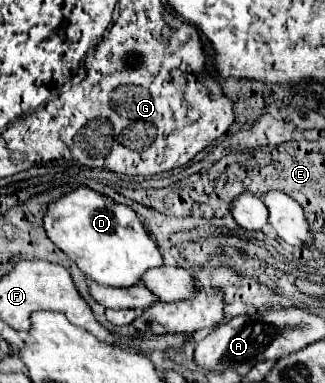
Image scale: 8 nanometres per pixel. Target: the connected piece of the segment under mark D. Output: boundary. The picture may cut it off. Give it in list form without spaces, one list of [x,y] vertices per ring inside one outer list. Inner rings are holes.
[[[78,188],[52,202],[44,216],[44,228],[48,238],[72,258],[88,278],[104,286],[136,286],[142,282],[146,270],[162,266],[158,244],[152,240],[138,214],[130,206],[118,204],[90,188]]]

